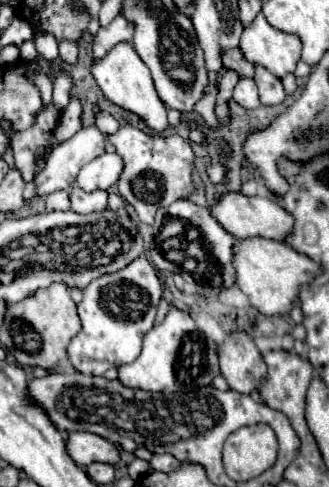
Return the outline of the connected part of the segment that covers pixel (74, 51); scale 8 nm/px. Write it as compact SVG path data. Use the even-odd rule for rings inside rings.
M62 40L60 42L60 58L68 64L74 64L78 58L78 44L72 40Z

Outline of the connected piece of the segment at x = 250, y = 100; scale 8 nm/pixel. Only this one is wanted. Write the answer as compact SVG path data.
M240 78L238 84L234 86L234 94L232 98L246 110L258 108L260 106L260 98L258 98L258 88L254 84L252 78Z

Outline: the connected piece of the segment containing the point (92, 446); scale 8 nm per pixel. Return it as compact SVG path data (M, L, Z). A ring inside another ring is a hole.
M70 432L66 438L66 448L72 460L80 466L88 466L92 462L106 462L114 466L120 462L118 446L98 434Z

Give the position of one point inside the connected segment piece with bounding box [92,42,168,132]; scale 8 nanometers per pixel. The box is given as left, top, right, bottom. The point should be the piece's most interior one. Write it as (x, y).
(125, 80)

